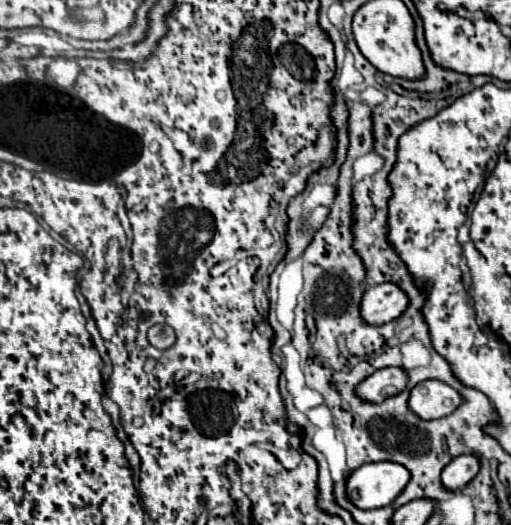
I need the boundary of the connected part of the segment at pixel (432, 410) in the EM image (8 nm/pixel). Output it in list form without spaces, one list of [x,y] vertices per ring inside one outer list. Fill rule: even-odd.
[[[427,379],[419,383],[409,397],[409,409],[421,419],[441,419],[455,411],[459,403],[463,403],[459,391],[437,379]]]

